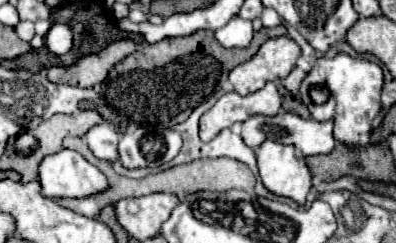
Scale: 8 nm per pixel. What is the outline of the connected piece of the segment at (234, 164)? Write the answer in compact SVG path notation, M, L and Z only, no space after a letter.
M65 138L65 140L63 140L63 146L77 150L81 156L85 156L93 166L97 166L97 168L109 178L111 188L109 188L105 194L95 194L93 198L59 198L59 200L57 200L59 206L69 208L69 210L73 210L73 212L77 212L77 214L83 214L83 216L91 216L91 218L99 216L99 212L101 212L105 206L113 206L113 204L117 204L117 202L123 200L123 198L139 198L139 196L149 196L149 194L155 194L155 192L189 196L189 194L195 194L195 192L201 192L201 190L225 192L225 190L235 190L235 188L237 188L237 190L253 192L253 188L255 188L255 176L253 176L253 172L251 172L243 162L237 162L237 160L231 160L231 158L215 158L215 160L205 158L205 160L195 160L195 162L189 162L189 164L175 166L175 168L165 170L165 172L149 174L147 178L141 178L141 180L131 180L131 178L119 176L119 174L111 168L109 162L95 158L83 138Z

